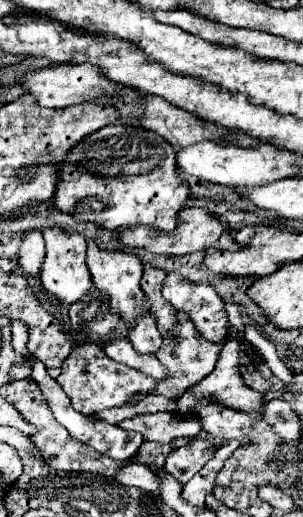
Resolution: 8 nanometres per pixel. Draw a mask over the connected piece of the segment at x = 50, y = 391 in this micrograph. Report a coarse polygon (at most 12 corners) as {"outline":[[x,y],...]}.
{"outline":[[32,357],[32,379],[74,439],[114,461],[144,441],[134,431],[74,411],[68,395]]}

